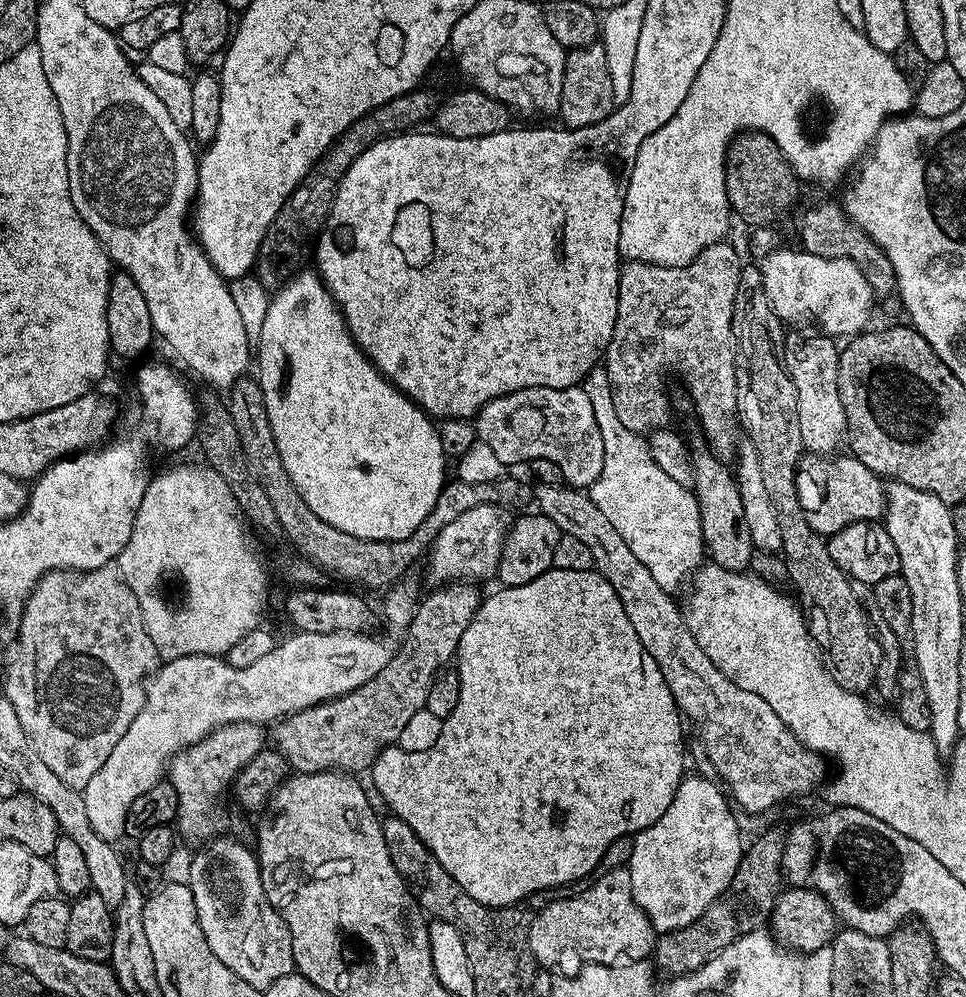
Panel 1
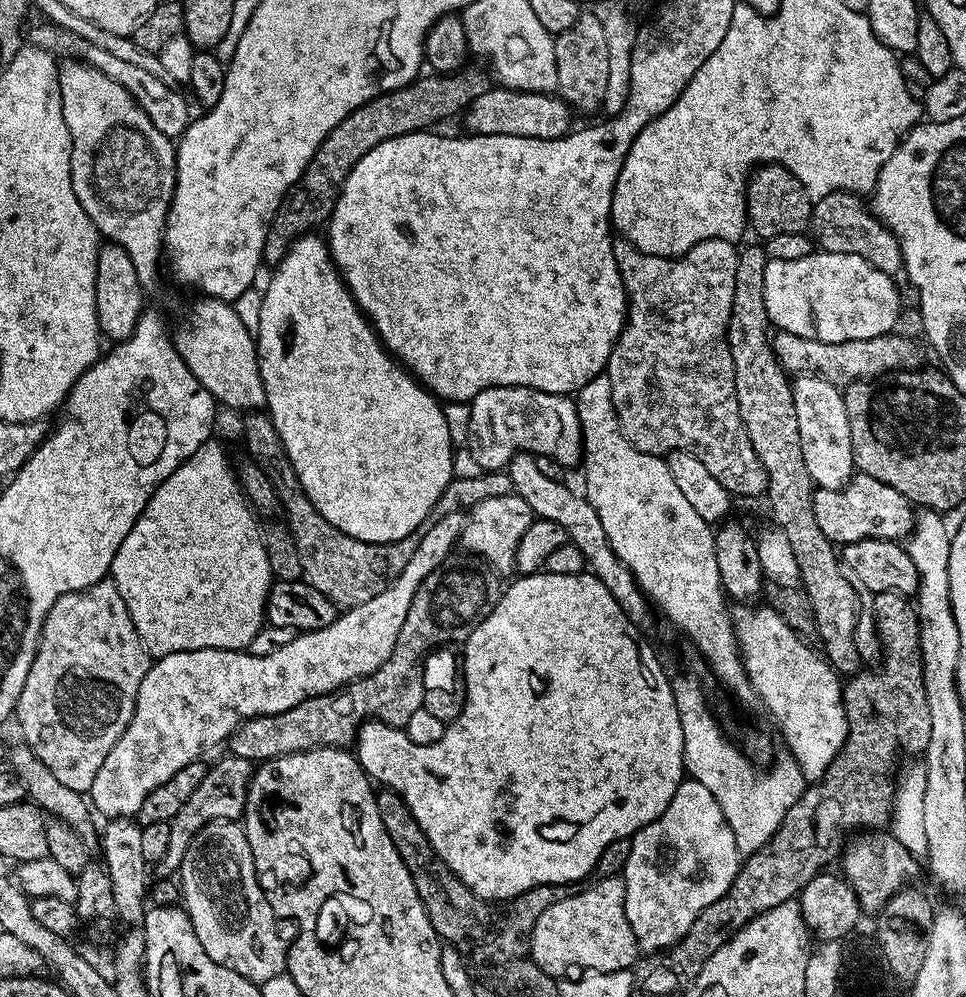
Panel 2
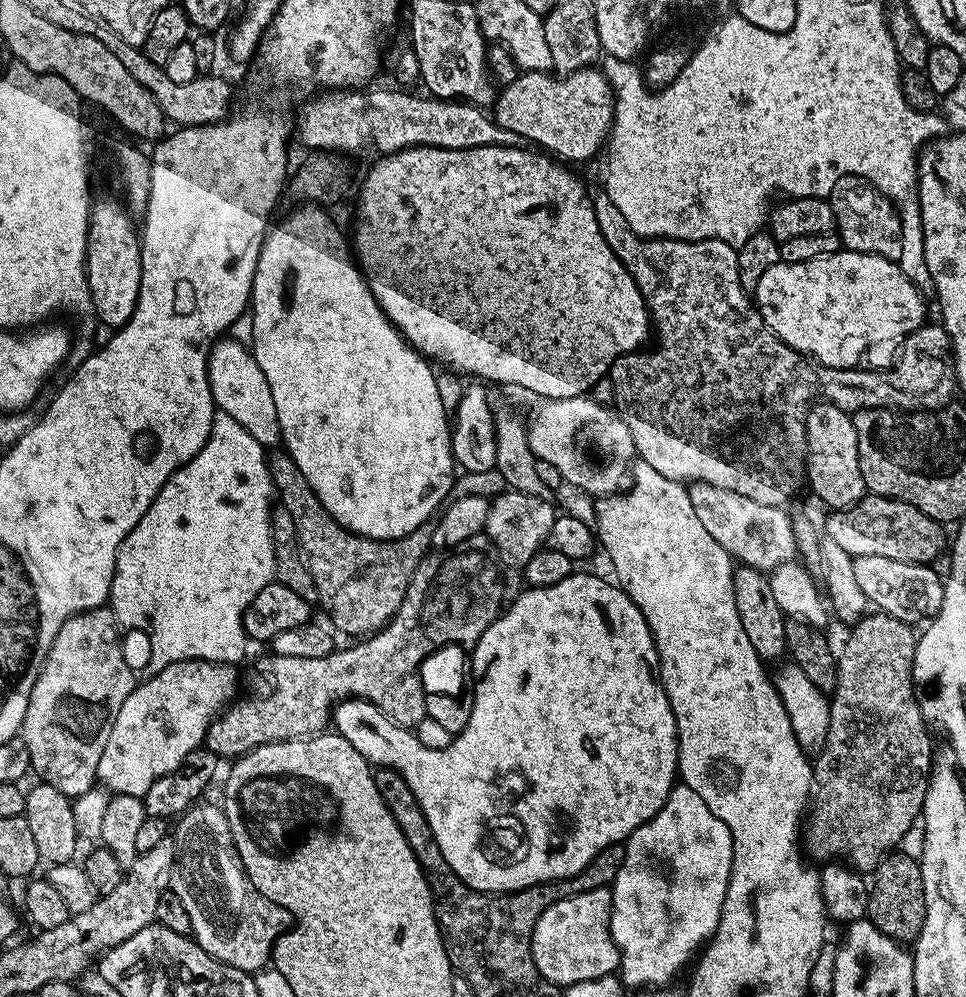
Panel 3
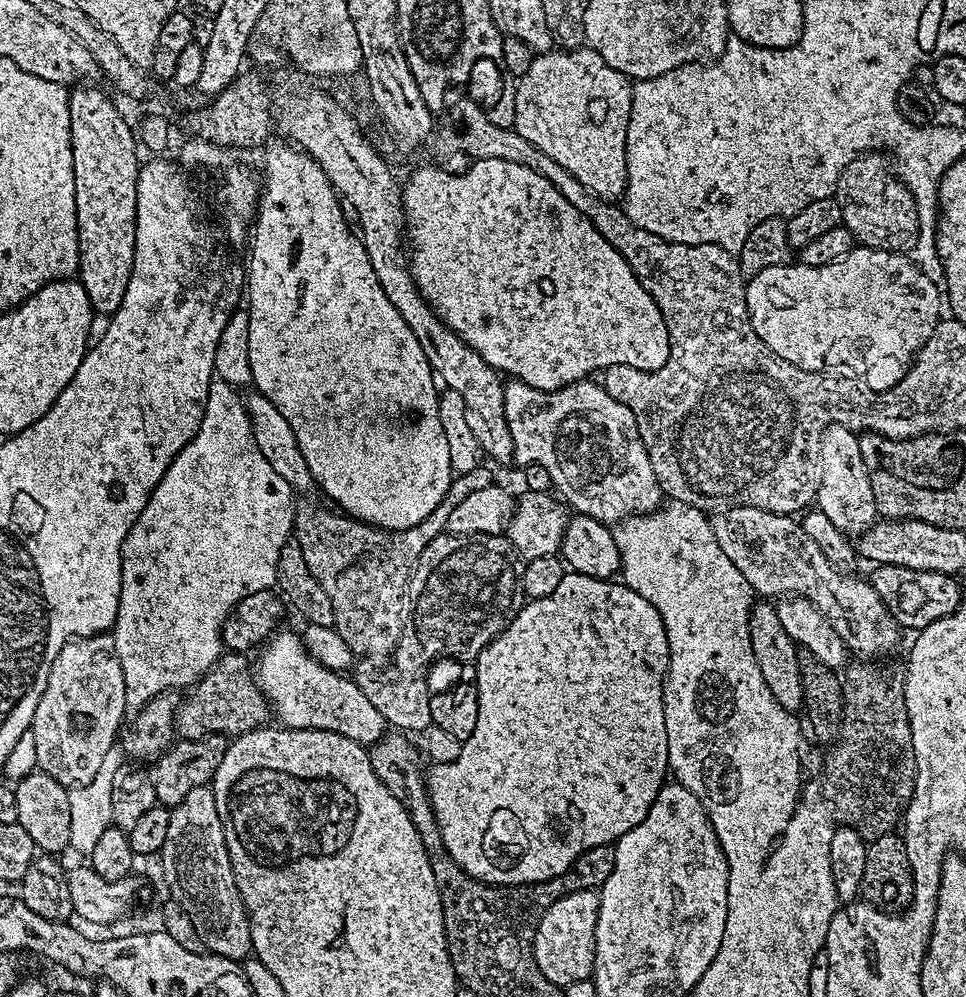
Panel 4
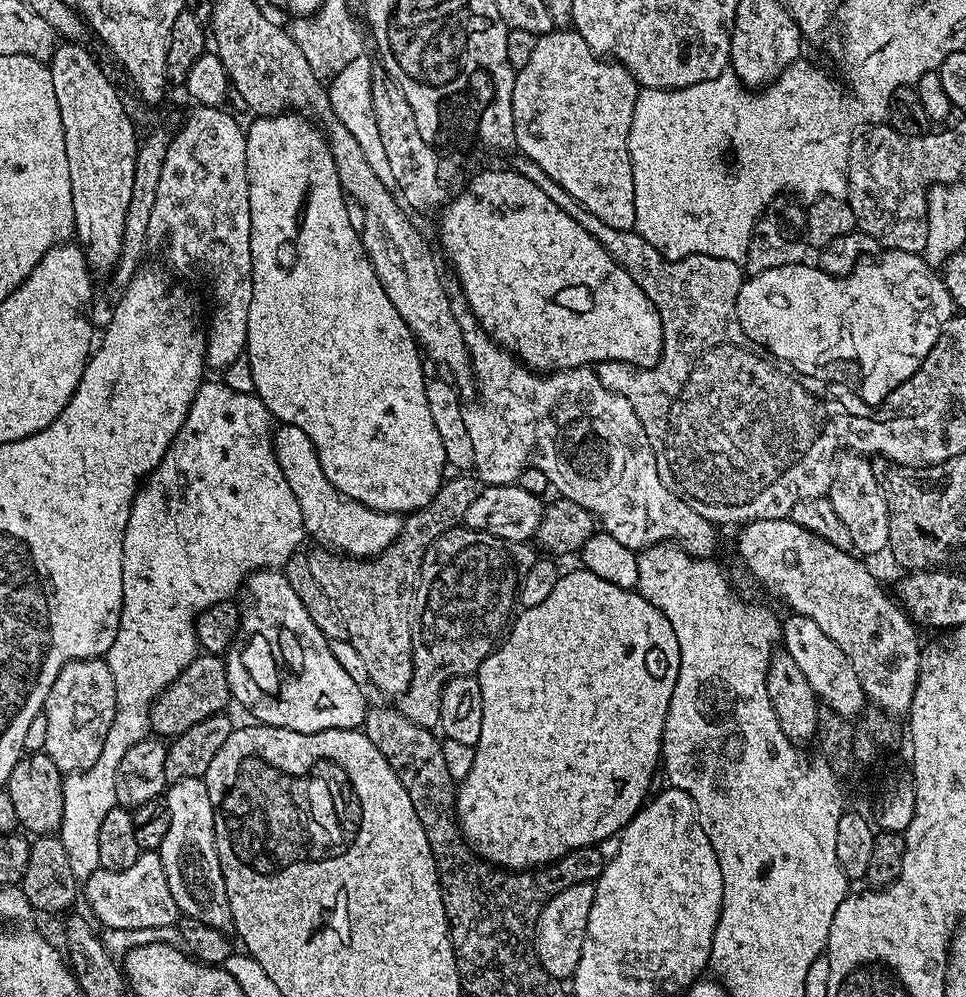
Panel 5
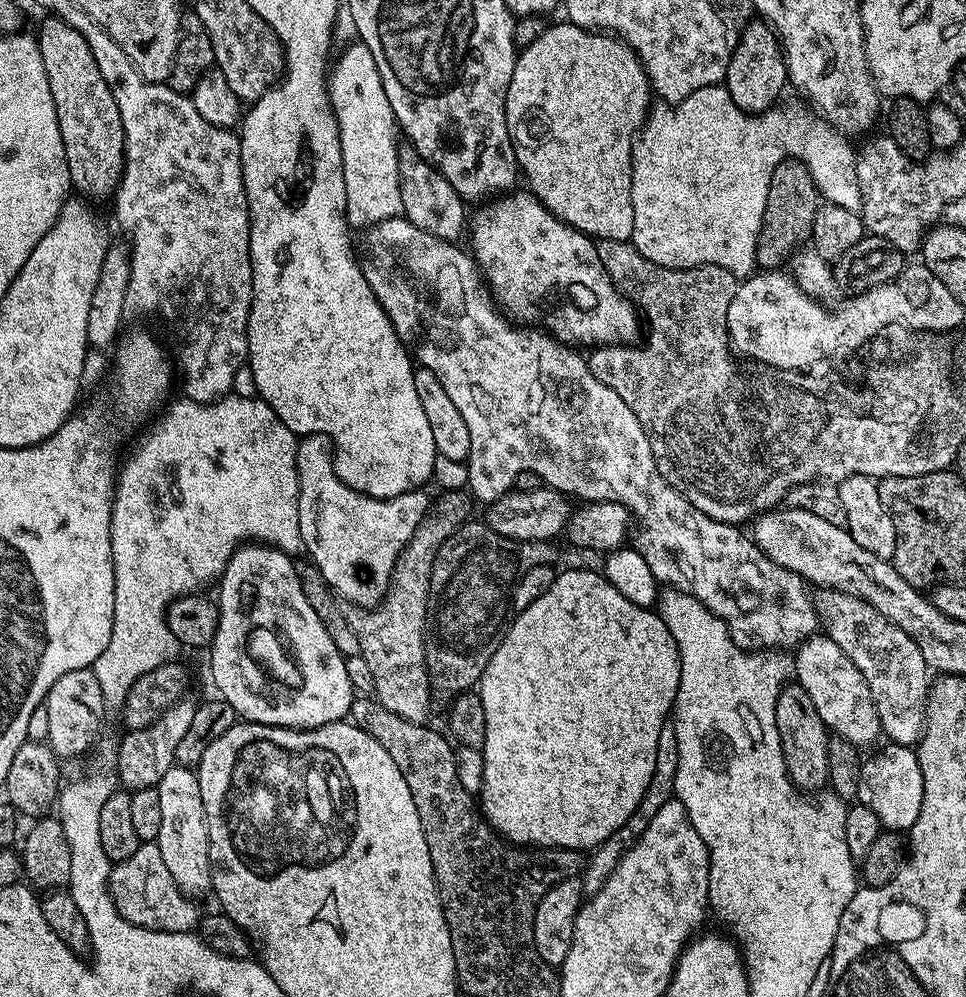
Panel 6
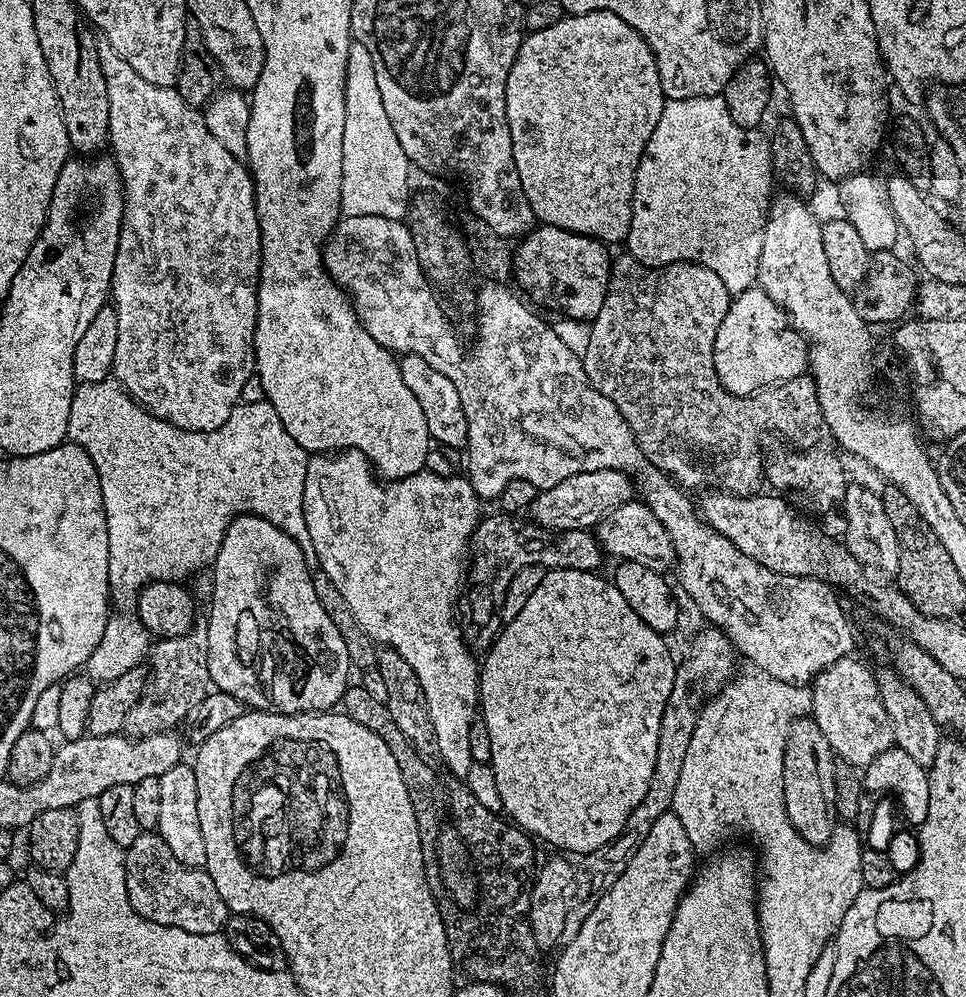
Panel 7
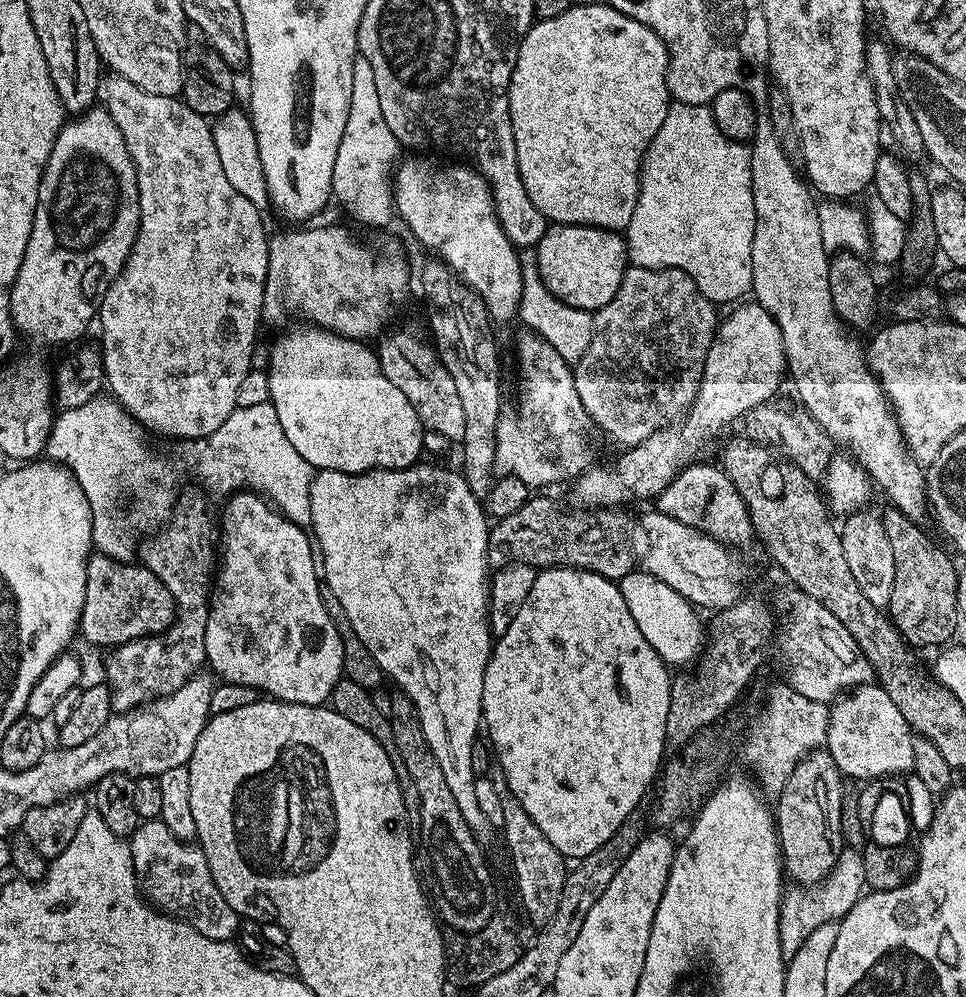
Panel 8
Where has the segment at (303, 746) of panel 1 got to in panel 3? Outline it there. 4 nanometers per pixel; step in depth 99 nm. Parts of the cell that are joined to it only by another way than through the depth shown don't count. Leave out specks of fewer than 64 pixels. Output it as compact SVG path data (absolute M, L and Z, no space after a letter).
M483 534L466 538L466 542L458 542L458 546L453 548L429 551L412 575L402 606L379 632L359 642L349 643L352 645L345 652L334 650L322 658L286 658L275 654L258 657L248 676L252 693L231 701L213 720L208 733L204 735L203 747L209 748L217 758L235 758L270 742L303 740L305 736L315 736L329 727L332 709L337 703L349 698L370 702L395 724L415 729L416 724L426 718L424 687L420 677L422 662L436 649L457 643L456 620L468 620L469 641L475 642L500 617L506 607L504 568L505 561L497 555L496 547Z

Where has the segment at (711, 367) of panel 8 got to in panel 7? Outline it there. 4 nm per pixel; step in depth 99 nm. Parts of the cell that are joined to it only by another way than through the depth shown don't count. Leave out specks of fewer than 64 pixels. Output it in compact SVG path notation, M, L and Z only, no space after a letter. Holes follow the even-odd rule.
M753 286L733 295L732 305L726 310L726 318L722 318L722 326L718 326L718 338L714 338L714 370L722 382L722 386L735 396L752 396L773 384L781 384L783 380L793 380L809 371L809 343L792 327L784 308L770 298L760 287ZM596 470L594 472L583 472L577 476L566 478L554 486L537 491L536 500L532 504L531 515L536 515L536 520L544 528L549 528L552 532L572 532L575 528L580 530L592 530L596 525L602 523L606 514L610 514L618 506L622 506L634 496L634 484L630 481L629 473L615 472L614 470Z

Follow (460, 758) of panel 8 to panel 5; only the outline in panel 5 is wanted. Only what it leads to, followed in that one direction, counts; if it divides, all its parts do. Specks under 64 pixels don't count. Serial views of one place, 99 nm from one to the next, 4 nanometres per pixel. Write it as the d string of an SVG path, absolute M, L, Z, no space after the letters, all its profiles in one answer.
M287 422L281 423L273 431L272 449L282 470L282 478L286 478L286 486L290 486L294 498L298 498L305 533L311 539L313 536L317 545L349 558L371 558L398 538L402 520L397 513L379 512L362 506L362 502L354 502L354 498L341 494L330 478L322 474L322 462L318 462L316 447L314 442L310 442L306 430Z

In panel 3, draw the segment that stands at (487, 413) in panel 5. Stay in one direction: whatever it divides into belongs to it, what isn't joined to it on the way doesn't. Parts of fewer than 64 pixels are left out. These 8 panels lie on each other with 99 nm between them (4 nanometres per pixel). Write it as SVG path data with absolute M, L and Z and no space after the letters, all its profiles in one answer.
M587 395L561 400L544 400L541 405L541 408L533 414L532 421L529 419L526 424L528 445L536 455L536 459L551 462L558 469L558 474L562 474L565 485L573 484L574 487L589 492L592 498L614 496L617 492L625 491L637 454L634 438L623 416L607 403L589 398Z

